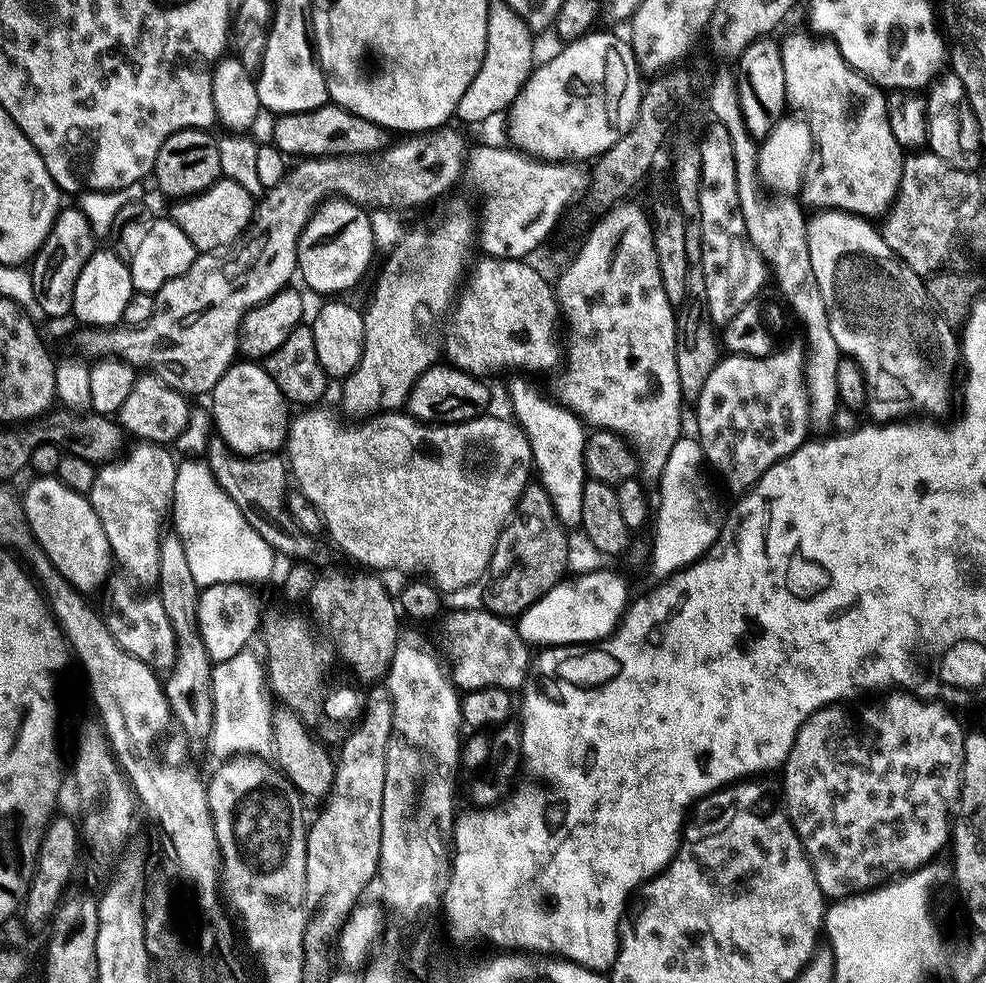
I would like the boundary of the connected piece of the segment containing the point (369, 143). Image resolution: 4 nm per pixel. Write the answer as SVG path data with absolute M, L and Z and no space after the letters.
M333 104L312 111L283 113L275 120L271 139L286 156L296 154L298 158L362 158L364 154L378 154L390 144L387 129Z

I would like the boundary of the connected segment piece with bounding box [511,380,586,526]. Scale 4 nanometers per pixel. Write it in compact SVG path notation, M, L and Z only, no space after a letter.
M516 380L512 384L512 412L515 423L526 434L532 451L532 462L538 483L550 494L554 510L561 524L579 525L582 518L582 486L586 479L584 471L585 425L569 408L560 407L555 399L540 396L532 384Z

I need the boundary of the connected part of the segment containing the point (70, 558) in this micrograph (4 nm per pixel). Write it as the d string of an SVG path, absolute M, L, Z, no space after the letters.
M55 476L33 479L33 484L22 492L24 513L40 549L50 562L80 592L93 594L108 580L114 569L114 559L106 531L89 497L82 492L67 488Z

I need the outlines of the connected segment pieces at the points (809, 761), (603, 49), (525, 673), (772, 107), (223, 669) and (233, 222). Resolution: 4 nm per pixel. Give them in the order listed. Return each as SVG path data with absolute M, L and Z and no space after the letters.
M892 690L881 700L868 700L865 704L856 702L837 702L819 708L813 716L798 730L794 738L794 746L790 750L788 760L784 763L784 801L783 807L788 813L788 821L794 826L798 838L802 842L805 854L808 855L810 866L814 870L814 878L818 878L818 886L824 891L825 897L833 901L844 900L862 892L870 892L874 888L889 883L905 874L911 874L917 868L935 861L940 851L945 851L954 827L954 809L960 799L960 783L964 777L964 737L963 728L951 716L949 705L936 698L921 698L907 690Z
M593 30L588 35L578 38L577 40L569 40L563 45L557 56L552 56L544 65L537 67L532 75L524 84L524 89L518 94L518 98L512 104L511 108L506 113L508 119L508 136L513 145L519 151L537 159L547 160L549 162L573 162L572 160L588 160L600 157L604 152L610 150L612 146L623 135L626 135L630 129L635 126L635 118L639 112L639 102L642 93L642 73L639 66L636 64L636 55L632 53L632 45L627 39L624 40L620 36L615 36L612 32L600 32L601 30Z
M483 607L456 610L450 613L443 626L444 650L452 664L448 666L450 679L459 691L498 687L519 691L530 674L532 652L505 617L496 616Z
M759 36L738 58L734 69L738 102L742 110L742 118L746 122L746 130L753 140L759 142L774 130L774 126L786 112L786 70L782 70L781 41L772 36Z
M247 648L234 655L233 658L217 661L213 665L212 705L215 708L215 714L212 716L208 743L210 742L210 748L218 760L232 759L235 755L264 756L273 749L272 715L274 710L273 707L270 708L266 698L266 670L260 658L259 660L252 650Z
M221 177L207 191L200 192L194 197L185 197L173 204L176 205L171 212L168 212L169 217L201 253L221 251L231 247L249 229L255 216L256 200L238 182Z

